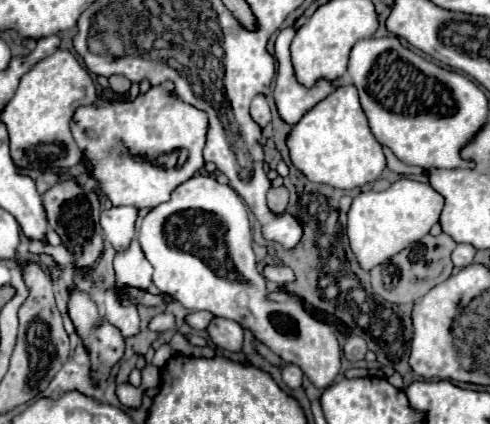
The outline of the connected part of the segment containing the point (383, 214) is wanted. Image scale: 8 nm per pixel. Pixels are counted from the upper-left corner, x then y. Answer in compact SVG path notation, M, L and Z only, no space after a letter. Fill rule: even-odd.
M409 178L397 180L383 192L359 192L347 212L347 238L361 268L371 270L377 264L387 262L405 246L419 242L433 228L433 224L439 222L441 210L443 196L429 184Z

